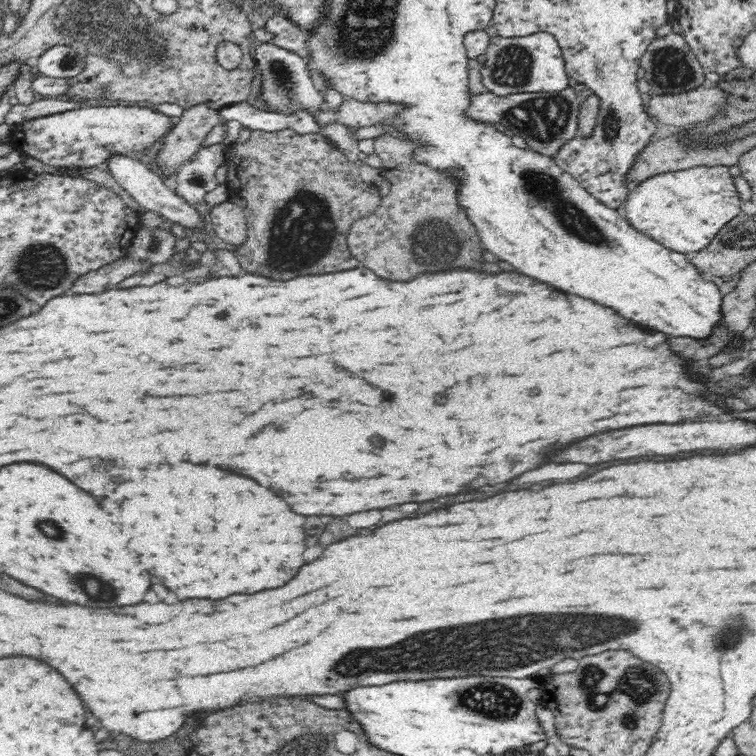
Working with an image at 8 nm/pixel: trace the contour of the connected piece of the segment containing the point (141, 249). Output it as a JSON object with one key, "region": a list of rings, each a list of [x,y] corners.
{"region":[[[158,227],[140,228],[136,236],[132,238],[130,246],[122,258],[80,276],[71,289],[74,292],[80,292],[80,294],[98,294],[104,288],[110,288],[110,286],[118,284],[130,276],[146,273],[155,264],[164,264],[177,259],[179,256],[176,253],[176,240],[176,235],[171,230],[159,229]]]}

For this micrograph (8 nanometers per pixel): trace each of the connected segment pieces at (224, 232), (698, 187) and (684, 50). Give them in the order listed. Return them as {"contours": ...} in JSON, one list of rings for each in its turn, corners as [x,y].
{"contours":[[[[229,200],[216,205],[210,212],[212,230],[224,244],[240,247],[247,240],[248,225],[243,208]]],[[[720,165],[658,174],[631,188],[627,197],[625,219],[635,230],[688,256],[706,248],[727,222],[741,214],[743,205],[729,168]]],[[[669,33],[650,41],[640,59],[643,77],[650,84],[652,94],[675,95],[704,84],[706,70],[698,64],[686,41],[678,33]]]]}

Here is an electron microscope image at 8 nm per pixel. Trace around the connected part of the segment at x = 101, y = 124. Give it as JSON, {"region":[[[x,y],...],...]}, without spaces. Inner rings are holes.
{"region":[[[79,107],[50,116],[31,118],[10,129],[9,144],[14,150],[27,157],[36,158],[48,166],[64,168],[95,167],[104,163],[112,153],[126,153],[132,150],[143,150],[151,145],[158,137],[164,136],[171,128],[175,120],[170,119],[162,113],[156,113],[146,107]]]}

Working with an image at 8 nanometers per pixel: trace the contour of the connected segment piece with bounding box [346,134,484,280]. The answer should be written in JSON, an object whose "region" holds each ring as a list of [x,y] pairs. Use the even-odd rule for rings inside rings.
{"region":[[[382,134],[374,139],[374,150],[382,159],[384,177],[391,181],[390,192],[383,197],[378,208],[369,215],[354,220],[346,238],[352,256],[362,262],[361,266],[374,270],[382,278],[410,280],[418,272],[432,272],[442,268],[480,268],[481,240],[473,224],[467,219],[463,208],[457,204],[456,179],[449,173],[440,173],[411,160],[413,142],[392,135]]]}

